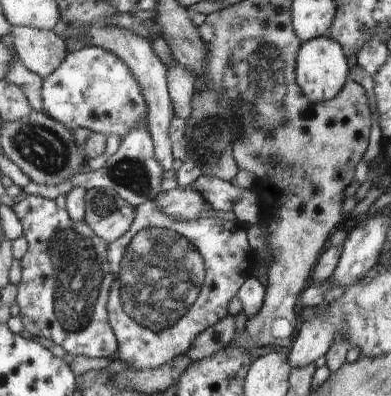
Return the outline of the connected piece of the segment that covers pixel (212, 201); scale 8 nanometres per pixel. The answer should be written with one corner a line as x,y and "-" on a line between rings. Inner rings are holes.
199,176
191,185
195,191
203,195
203,199
213,207
216,212
231,212
235,201
239,201
242,189
235,187
233,182
226,182
219,178

